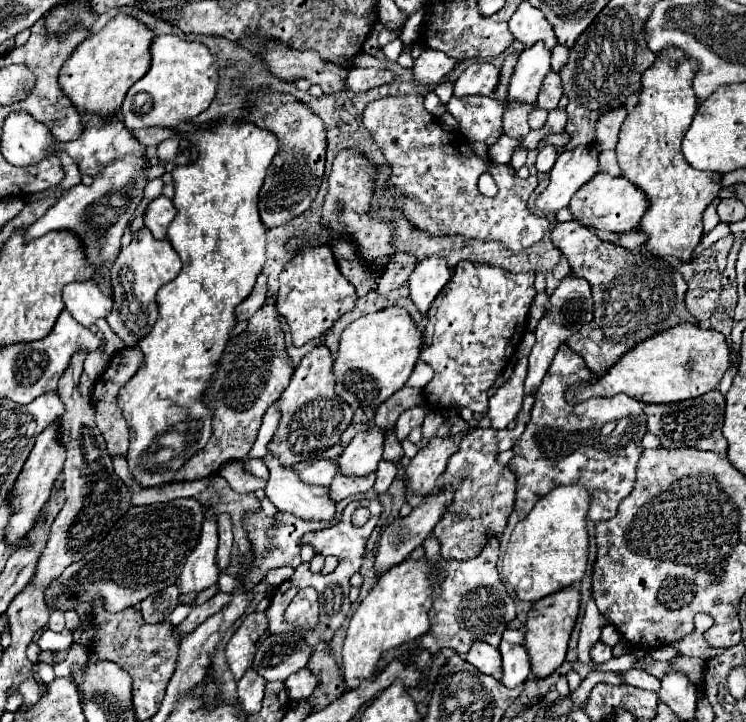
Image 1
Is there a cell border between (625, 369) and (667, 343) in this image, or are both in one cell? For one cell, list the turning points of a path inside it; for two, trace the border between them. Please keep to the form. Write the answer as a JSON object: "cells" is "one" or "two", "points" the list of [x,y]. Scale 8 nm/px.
{"cells":"one","points":[[646,357]]}

